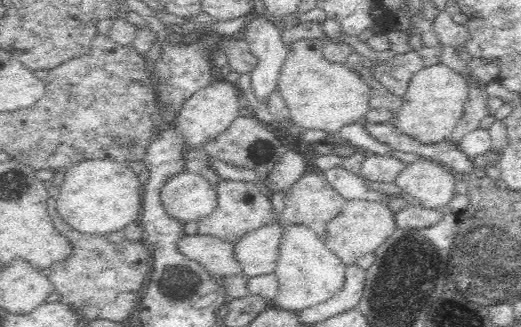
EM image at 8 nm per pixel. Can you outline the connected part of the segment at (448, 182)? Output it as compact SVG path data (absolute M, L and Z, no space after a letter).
M419 159L402 168L395 184L417 205L445 212L457 193L454 184L458 178L450 169L434 161Z

